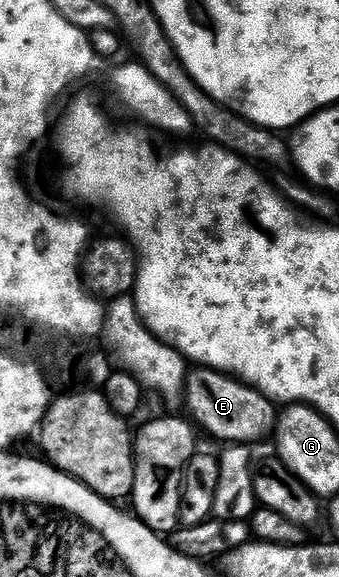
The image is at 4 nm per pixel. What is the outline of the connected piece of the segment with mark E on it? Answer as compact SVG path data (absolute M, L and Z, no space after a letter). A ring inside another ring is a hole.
M203 365L189 370L182 399L188 402L187 414L197 424L200 422L214 438L225 439L224 443L228 445L255 444L255 439L262 435L271 436L278 422L277 404L268 396L223 371L213 371Z

